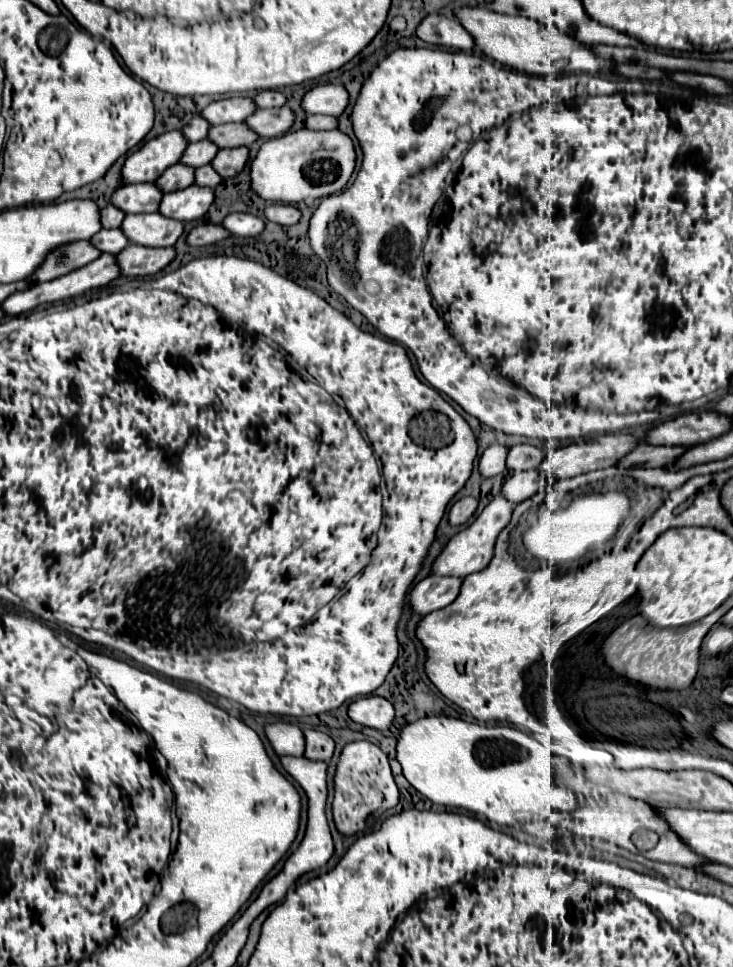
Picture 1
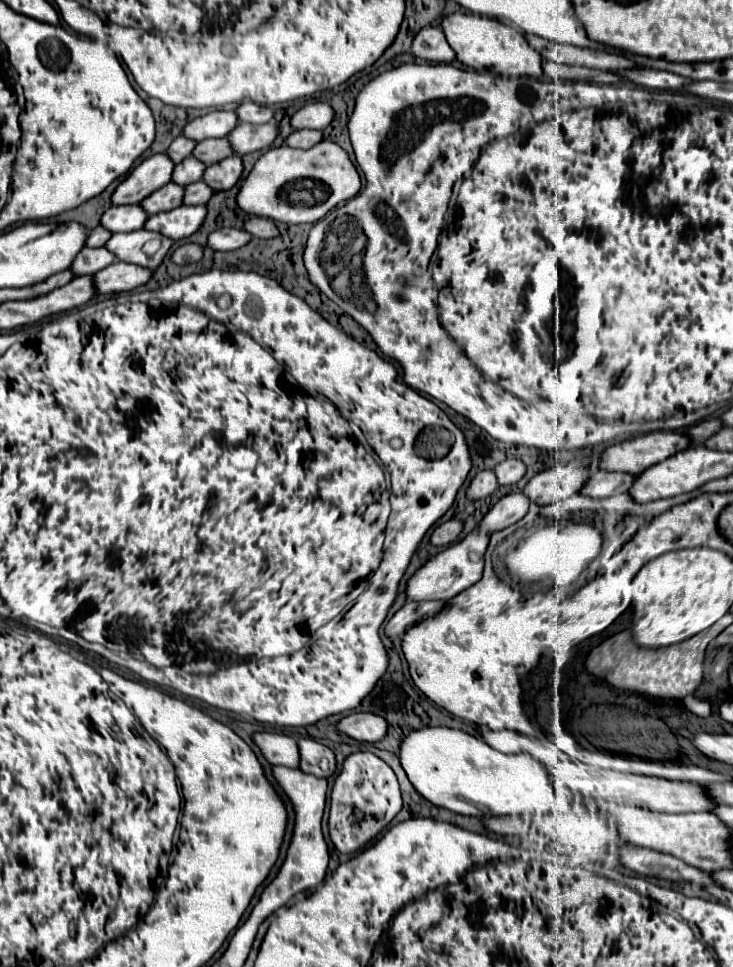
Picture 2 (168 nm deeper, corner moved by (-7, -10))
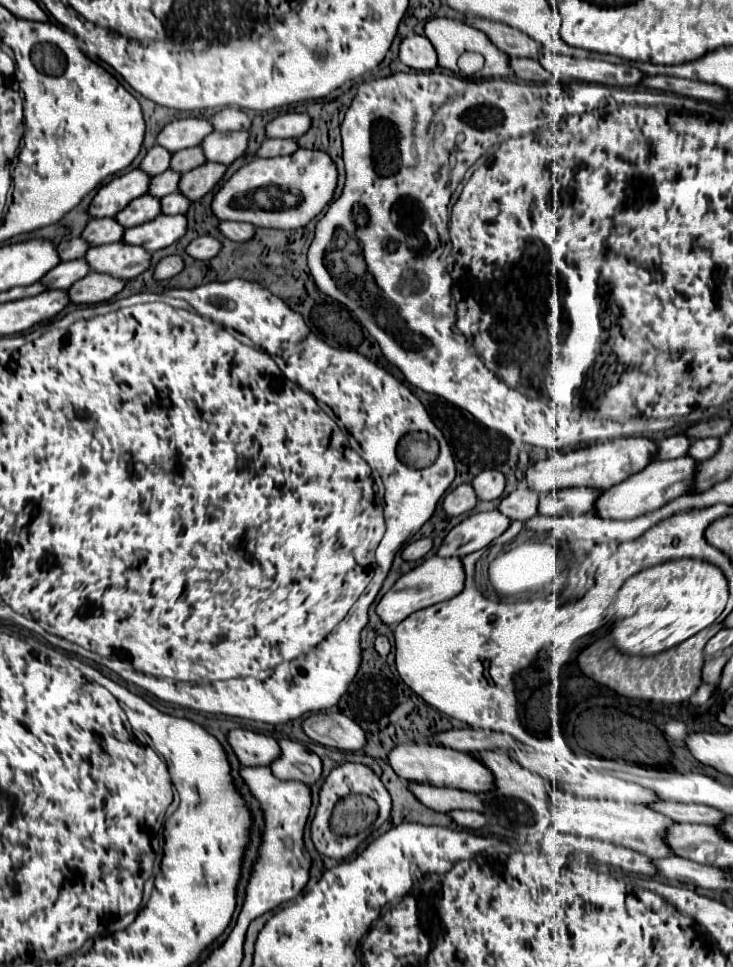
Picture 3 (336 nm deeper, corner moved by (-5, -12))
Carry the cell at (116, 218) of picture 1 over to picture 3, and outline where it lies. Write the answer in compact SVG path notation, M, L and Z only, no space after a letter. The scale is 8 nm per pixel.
M71 238L71 240L63 240L57 248L59 248L59 256L61 256L61 260L65 262L65 260L83 258L89 246L91 246L91 244L89 244L87 240L83 240L83 238Z

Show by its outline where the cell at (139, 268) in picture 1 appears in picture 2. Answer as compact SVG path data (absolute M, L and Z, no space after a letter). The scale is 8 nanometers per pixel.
M115 260L105 270L99 270L93 276L93 286L97 294L117 294L117 292L129 292L145 284L149 278L151 270Z

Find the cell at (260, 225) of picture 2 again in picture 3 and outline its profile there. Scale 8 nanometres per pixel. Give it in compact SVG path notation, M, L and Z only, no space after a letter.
M221 222L219 230L227 238L237 240L237 242L247 242L247 240L251 240L255 236L255 226L247 224L247 222Z

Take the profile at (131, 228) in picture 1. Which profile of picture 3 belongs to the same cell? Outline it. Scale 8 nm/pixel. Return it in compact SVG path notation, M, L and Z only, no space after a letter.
M123 240L91 246L85 254L85 260L95 272L107 272L125 280L143 274L151 266L151 254L145 248L131 246Z

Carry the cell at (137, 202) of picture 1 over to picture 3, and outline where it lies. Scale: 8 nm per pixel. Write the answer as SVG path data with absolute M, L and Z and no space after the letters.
M91 218L81 236L89 244L99 246L99 244L117 242L123 238L123 234L125 234L125 228L121 224L117 224L115 218Z

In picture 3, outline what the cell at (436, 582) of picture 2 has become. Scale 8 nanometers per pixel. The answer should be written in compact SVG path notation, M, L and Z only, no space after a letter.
M431 556L425 562L421 562L417 568L413 568L411 572L403 574L395 586L381 598L381 602L377 604L377 614L379 618L389 624L389 626L397 626L399 622L403 622L409 614L433 606L437 602L443 600L451 600L455 598L459 592L463 592L465 588L465 570L463 570L463 560L459 556L451 556L451 558L443 558L443 556Z

